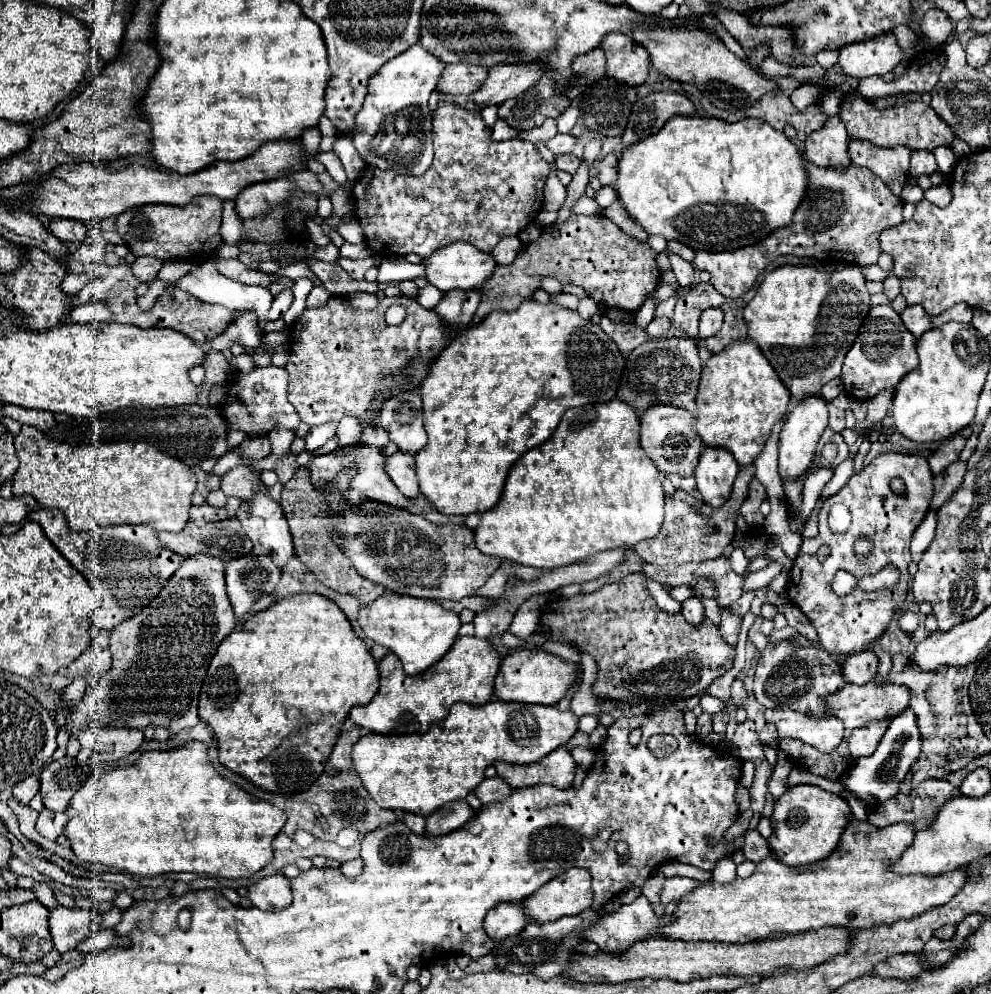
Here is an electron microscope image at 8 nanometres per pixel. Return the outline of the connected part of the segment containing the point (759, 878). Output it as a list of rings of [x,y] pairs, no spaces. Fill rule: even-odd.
[[[850,821],[848,823],[848,827],[846,827],[846,831],[844,831],[844,835],[842,835],[842,839],[840,839],[840,845],[838,845],[838,849],[830,855],[830,857],[826,857],[826,859],[822,859],[820,863],[822,863],[822,867],[820,869],[812,869],[812,867],[788,867],[788,865],[784,865],[784,863],[778,863],[774,857],[768,857],[766,861],[762,861],[758,867],[756,867],[756,871],[754,871],[754,875],[750,875],[748,879],[736,879],[736,881],[732,881],[732,883],[716,883],[716,881],[708,881],[708,883],[702,883],[702,885],[698,885],[696,889],[692,889],[690,893],[686,893],[686,895],[682,895],[682,899],[680,899],[680,903],[678,903],[678,909],[674,911],[674,917],[676,917],[676,921],[672,921],[672,923],[668,923],[664,929],[662,929],[662,933],[666,935],[666,937],[670,937],[670,939],[690,939],[690,941],[726,941],[726,943],[748,943],[748,941],[758,941],[758,939],[766,939],[766,937],[770,937],[772,933],[804,933],[804,931],[816,931],[816,929],[822,929],[822,927],[846,927],[846,929],[872,929],[872,927],[880,927],[880,925],[894,925],[894,923],[898,923],[898,921],[906,921],[906,919],[914,919],[914,917],[918,917],[918,915],[922,915],[922,913],[926,913],[928,909],[932,909],[932,907],[940,907],[940,905],[946,905],[964,885],[966,885],[966,881],[972,877],[972,871],[968,871],[968,867],[958,867],[958,869],[954,869],[954,871],[950,871],[950,873],[944,873],[944,875],[936,875],[936,877],[930,877],[930,875],[898,875],[898,873],[894,873],[892,871],[892,865],[900,859],[900,855],[906,851],[906,847],[910,847],[910,843],[914,841],[914,835],[916,835],[916,831],[914,831],[914,827],[910,825],[910,823],[894,823],[894,825],[888,825],[888,827],[874,827],[874,825],[870,825],[868,821]]]

